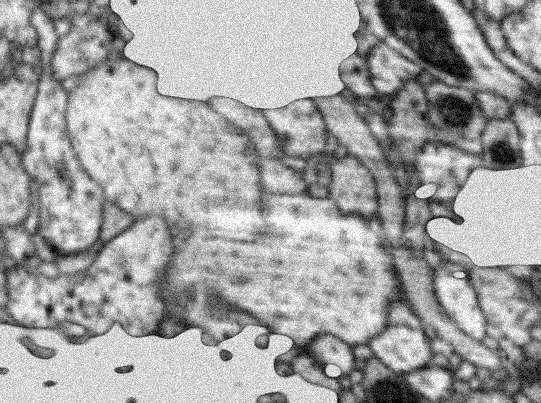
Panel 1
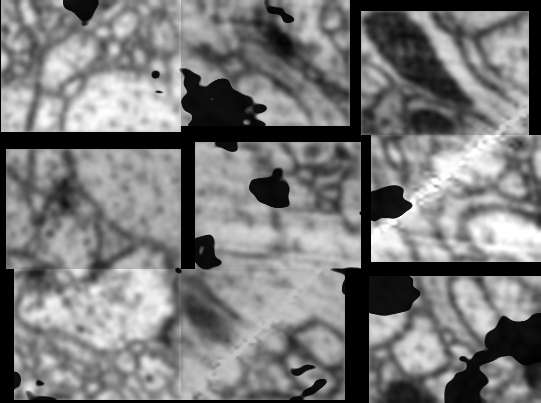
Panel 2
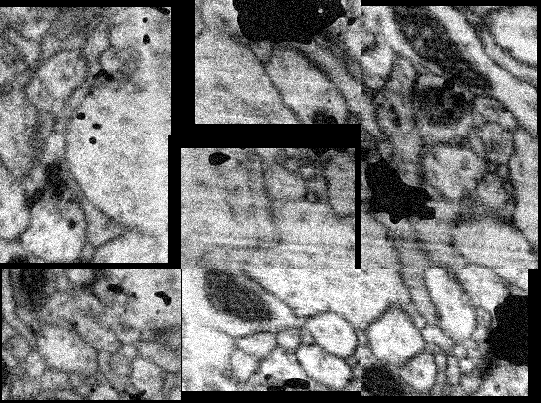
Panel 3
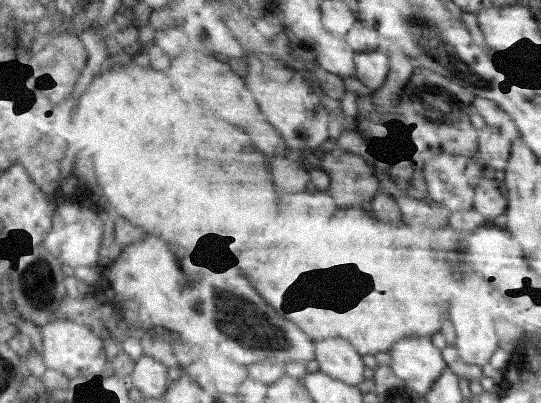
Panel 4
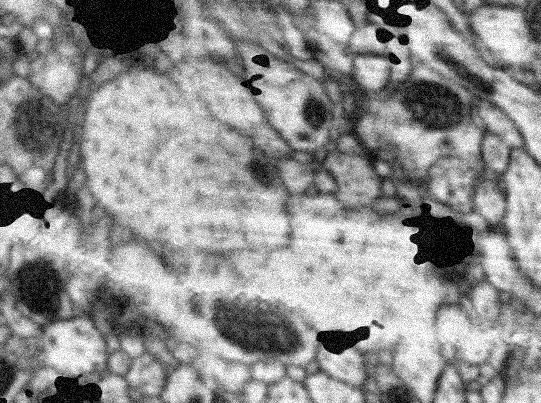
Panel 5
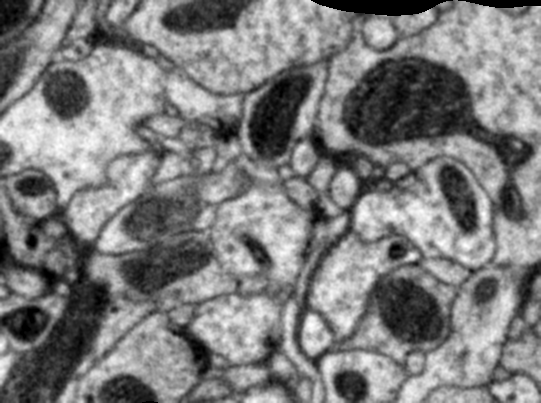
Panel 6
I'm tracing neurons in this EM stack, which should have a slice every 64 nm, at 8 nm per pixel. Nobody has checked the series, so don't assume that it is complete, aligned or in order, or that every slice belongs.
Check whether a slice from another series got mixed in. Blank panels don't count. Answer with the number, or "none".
6

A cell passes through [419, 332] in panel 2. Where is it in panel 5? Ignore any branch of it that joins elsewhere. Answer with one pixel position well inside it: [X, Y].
[422, 365]

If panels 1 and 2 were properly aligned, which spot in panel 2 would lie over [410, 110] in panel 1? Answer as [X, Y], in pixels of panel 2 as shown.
[391, 126]

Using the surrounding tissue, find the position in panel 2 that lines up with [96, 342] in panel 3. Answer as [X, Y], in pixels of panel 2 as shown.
[101, 339]

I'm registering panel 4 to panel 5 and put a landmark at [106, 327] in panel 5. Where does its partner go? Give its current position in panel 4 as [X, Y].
[106, 329]

